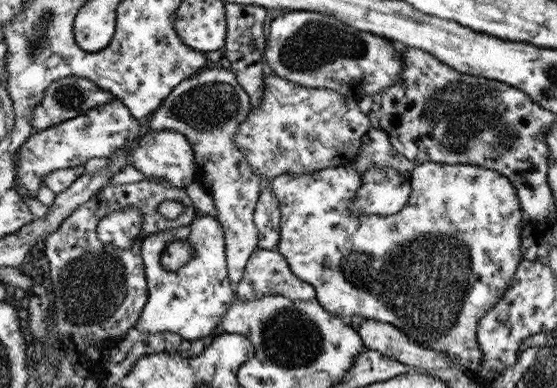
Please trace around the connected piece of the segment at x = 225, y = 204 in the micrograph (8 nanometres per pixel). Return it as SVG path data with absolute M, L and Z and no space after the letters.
M211 65L198 76L178 84L144 121L148 131L174 129L190 140L197 168L193 182L198 182L214 197L216 216L224 228L229 279L234 286L241 282L250 255L260 248L260 230L253 218L258 200L261 200L262 179L254 174L242 151L233 144L238 127L242 126L251 110L252 100L238 83L236 73L230 68Z

